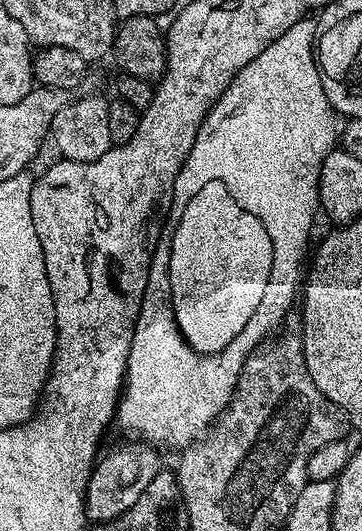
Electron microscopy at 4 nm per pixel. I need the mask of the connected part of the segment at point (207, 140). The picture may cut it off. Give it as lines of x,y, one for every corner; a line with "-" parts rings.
304,19
293,23
293,27
289,27
289,31
285,31
285,35
281,35
273,43
269,43
269,47
265,47
265,51
261,51
261,55
257,55
257,59
251,62
241,70
229,83
229,87
221,95
221,99
217,99
217,103
209,111
209,115
203,121
203,126
197,131
197,139
193,143
193,147
189,151
189,155
185,159
185,163
181,167
181,171
174,180
174,191
169,202
169,217
165,219
162,226
159,241
155,248
151,266
149,267
149,275
147,276
147,286
145,287
145,295
141,303
139,317
135,321
135,329
131,333
131,350
129,351
129,359
127,360
127,375
125,384
131,389
131,397
139,397
139,401
127,401
128,417
135,421
141,420
143,417
143,401
147,401
147,417
148,424
151,423
151,401
155,401
155,405
159,405
159,421
179,421
179,417
187,417
187,413
191,413
191,417
199,417
199,367
187,367
187,359
185,359
185,346
179,341
179,333
175,333
175,325
171,325
171,309
167,309
167,301
175,301
174,273
172,273
172,257
175,253
175,240
179,234
179,226
183,224
187,209
190,208
191,201
195,201
195,197
199,197
199,193
203,193
203,189
211,189
211,193
223,193
223,201
236,201
241,203
243,213
262,223
265,231
269,231
269,241
273,247
273,267
269,271
269,284
267,284
266,296
261,298
261,303
257,303
257,311
253,311
253,325
255,325
255,339
257,344
262,345
264,341
272,336
271,328
279,325
283,321
283,316
287,313
287,308
291,305
291,300
296,300
297,290
301,285
301,270
305,265
305,257
303,261
303,252
307,249
307,236
311,233
311,224
315,221
315,209
320,208
319,204
319,172
323,166
323,161
327,158
327,154
337,145
337,129
335,133
336,114
331,108
329,99
323,90
323,77
319,73
317,64
317,25
314,20

